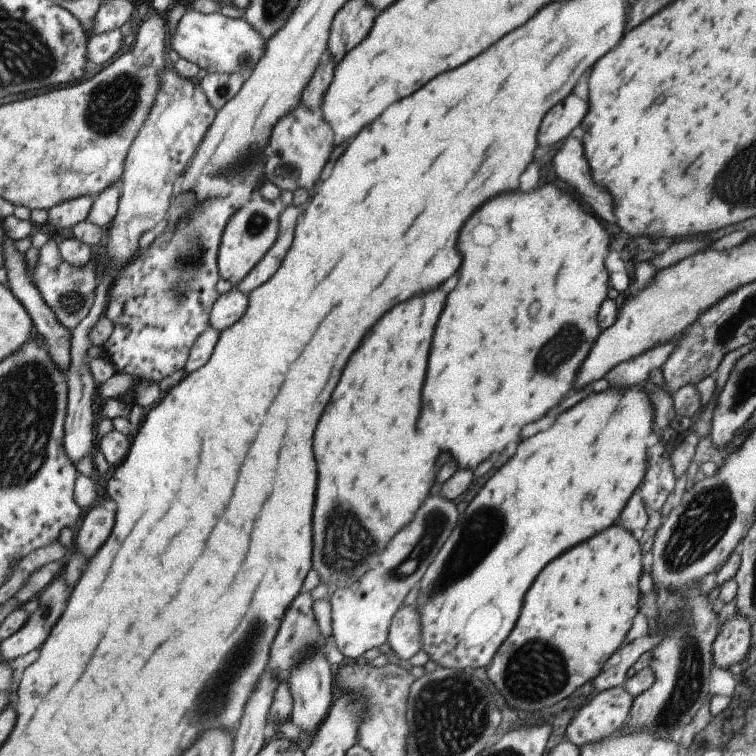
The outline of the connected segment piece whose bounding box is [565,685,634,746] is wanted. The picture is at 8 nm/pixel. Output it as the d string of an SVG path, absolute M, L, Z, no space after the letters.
M622 685L593 696L566 727L565 739L579 746L602 741L623 724L633 700Z

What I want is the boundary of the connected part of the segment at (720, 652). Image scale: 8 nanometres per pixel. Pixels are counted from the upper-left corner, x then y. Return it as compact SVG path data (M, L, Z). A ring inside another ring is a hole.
M735 614L718 627L712 642L712 664L720 669L732 669L749 652L751 621Z

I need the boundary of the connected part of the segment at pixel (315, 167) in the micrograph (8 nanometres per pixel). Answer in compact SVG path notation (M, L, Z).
M301 104L274 128L263 166L265 179L281 191L289 190L293 193L297 188L311 190L321 182L323 168L333 156L333 148L335 148L335 134L331 130L331 123L328 124L325 119L324 112Z

